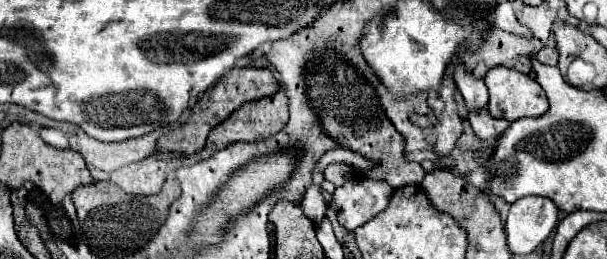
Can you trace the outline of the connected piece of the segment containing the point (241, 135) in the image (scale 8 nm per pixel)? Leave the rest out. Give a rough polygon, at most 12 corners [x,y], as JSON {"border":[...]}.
{"border":[[284,85],[238,107],[210,131],[206,151],[258,141],[288,121]]}

